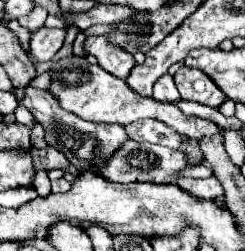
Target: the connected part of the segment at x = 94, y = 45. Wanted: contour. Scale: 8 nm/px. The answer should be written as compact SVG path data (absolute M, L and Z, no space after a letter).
M88 36L84 42L84 50L88 54L94 54L98 58L98 64L106 72L112 72L114 76L120 76L120 78L126 78L136 64L132 54L128 54L128 52L124 52L124 48L108 42L106 36Z

